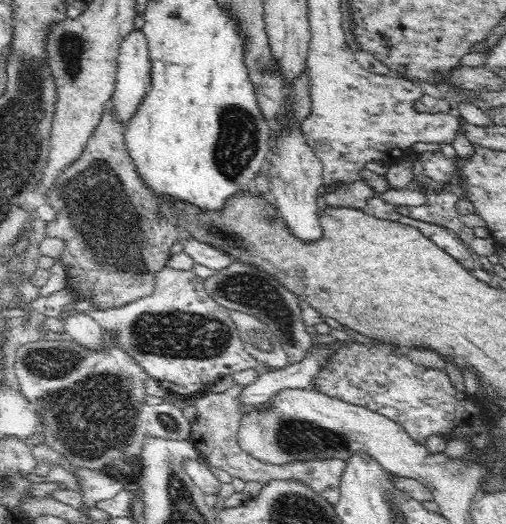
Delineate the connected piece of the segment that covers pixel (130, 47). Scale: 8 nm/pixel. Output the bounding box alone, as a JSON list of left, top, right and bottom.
[107,29,151,122]

